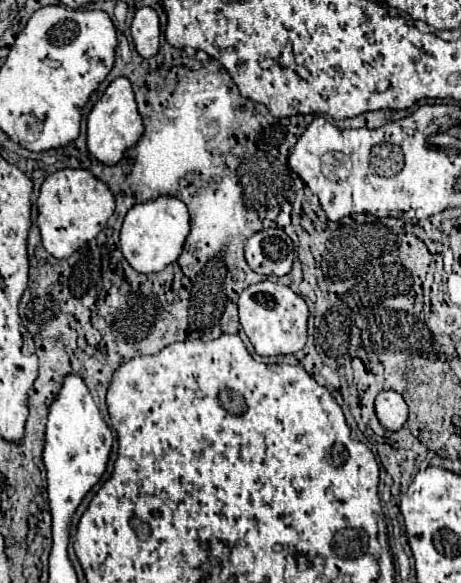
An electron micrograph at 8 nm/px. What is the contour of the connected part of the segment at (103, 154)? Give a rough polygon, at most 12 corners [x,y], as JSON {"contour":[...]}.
{"contour":[[117,77],[87,117],[89,153],[117,165],[143,135],[129,79]]}

